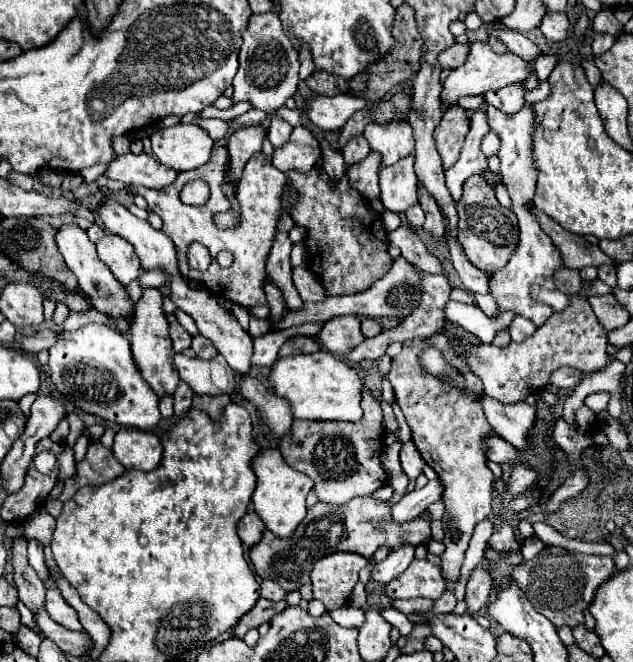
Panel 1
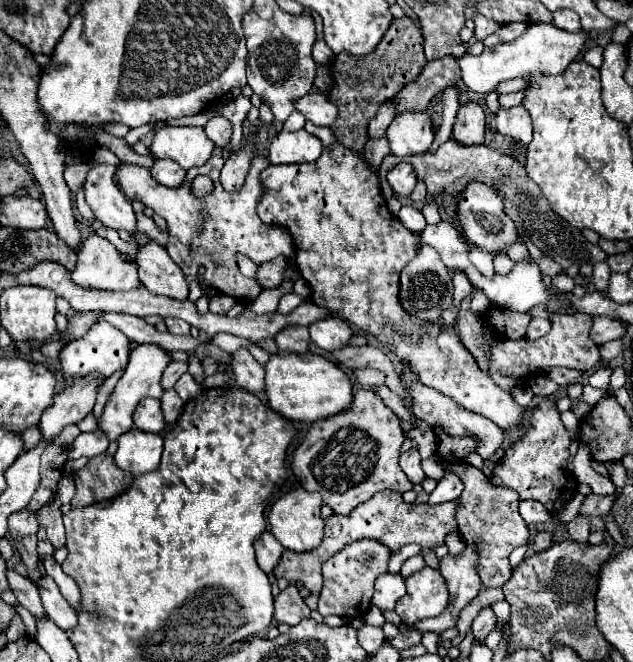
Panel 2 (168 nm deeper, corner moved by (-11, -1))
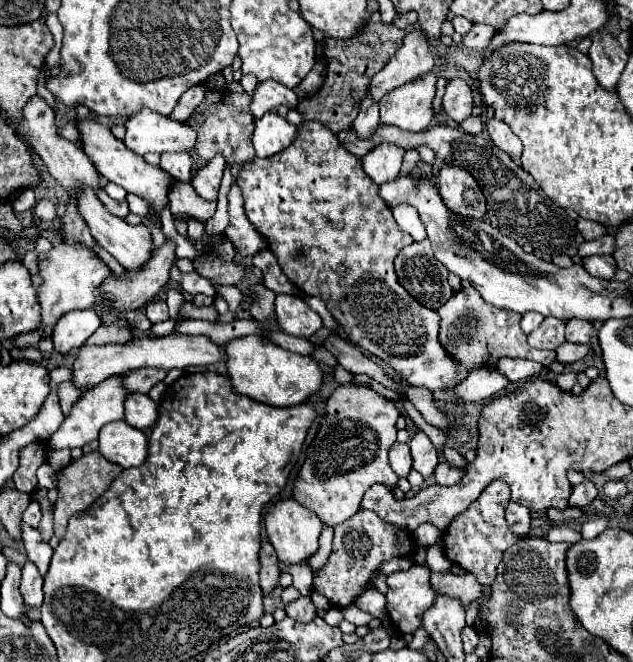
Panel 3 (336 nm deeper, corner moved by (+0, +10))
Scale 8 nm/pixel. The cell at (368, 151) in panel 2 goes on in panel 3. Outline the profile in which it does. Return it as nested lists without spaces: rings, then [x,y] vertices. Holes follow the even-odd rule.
[[[366,93],[366,97],[360,103],[360,111],[358,117],[354,119],[354,129],[358,133],[358,137],[370,137],[380,125],[380,115],[378,115],[378,103],[370,97],[370,93]]]

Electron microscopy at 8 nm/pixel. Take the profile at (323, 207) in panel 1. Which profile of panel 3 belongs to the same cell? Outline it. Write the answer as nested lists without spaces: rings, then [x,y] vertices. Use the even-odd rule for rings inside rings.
[[[304,121],[298,127],[296,139],[284,153],[266,157],[264,161],[256,157],[252,165],[244,165],[236,185],[242,191],[244,211],[250,223],[266,239],[268,249],[276,255],[284,275],[306,295],[322,299],[354,345],[390,365],[400,379],[412,387],[436,391],[466,379],[468,371],[460,369],[460,365],[444,353],[438,341],[438,313],[426,309],[404,291],[394,273],[394,259],[408,243],[412,243],[412,237],[396,225],[390,207],[378,195],[378,185],[368,181],[368,175],[362,171],[360,159],[352,157],[346,149],[340,149],[340,145],[336,145],[336,135],[330,129],[318,121]]]

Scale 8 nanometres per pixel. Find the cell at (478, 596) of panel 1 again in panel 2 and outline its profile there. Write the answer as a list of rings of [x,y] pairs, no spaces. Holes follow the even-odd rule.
[[[491,606],[481,608],[481,612],[473,620],[473,636],[475,636],[475,640],[485,640],[487,632],[491,632],[491,628],[495,626],[495,622],[497,620],[495,620],[493,608]]]

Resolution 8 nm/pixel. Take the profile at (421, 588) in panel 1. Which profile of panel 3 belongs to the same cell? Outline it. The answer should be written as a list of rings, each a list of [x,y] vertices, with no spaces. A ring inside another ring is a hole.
[[[414,565],[408,571],[396,571],[388,579],[386,611],[402,635],[414,633],[422,625],[422,615],[432,607],[436,595],[430,587],[430,571]]]

